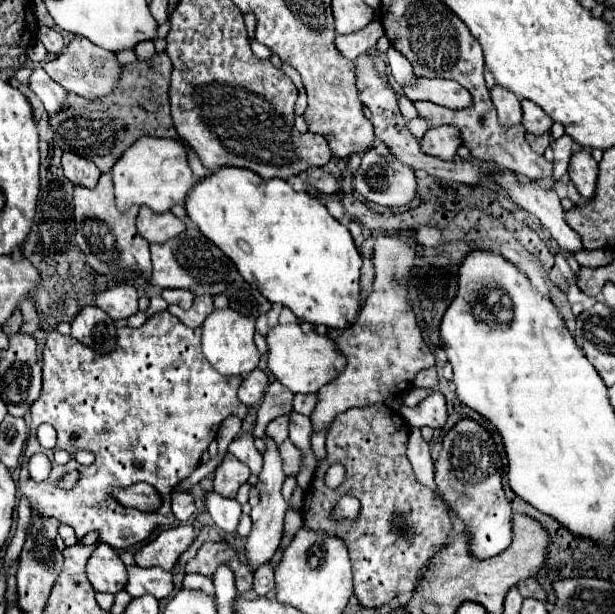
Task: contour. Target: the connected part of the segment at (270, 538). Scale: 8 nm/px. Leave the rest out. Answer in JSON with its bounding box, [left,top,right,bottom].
[245,436,287,570]

